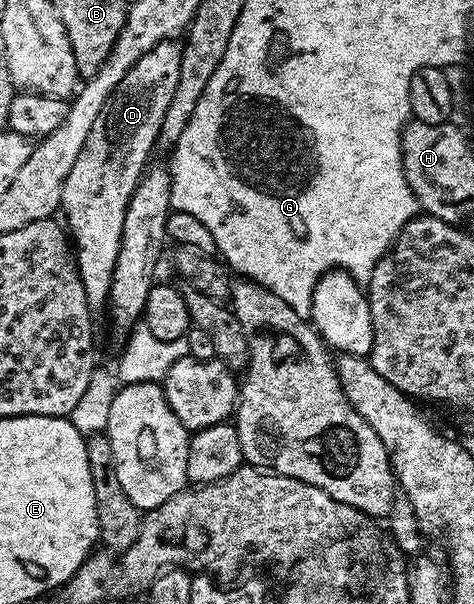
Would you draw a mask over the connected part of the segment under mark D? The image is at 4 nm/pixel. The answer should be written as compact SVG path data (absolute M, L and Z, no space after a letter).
M176 38L160 40L134 62L132 69L122 78L122 82L112 92L112 97L105 102L104 109L98 114L94 130L90 130L90 138L86 138L82 154L74 158L74 166L70 166L70 174L66 174L66 182L62 186L60 208L62 216L64 212L68 219L66 228L74 241L76 265L80 271L82 286L86 290L88 306L93 310L103 309L108 302L114 262L118 258L118 246L122 238L122 222L126 218L126 206L136 183L144 175L152 147L157 147L162 118L166 118L166 106L170 106L170 98L174 98L174 90L178 86L178 69L182 66L180 45L181 41Z

